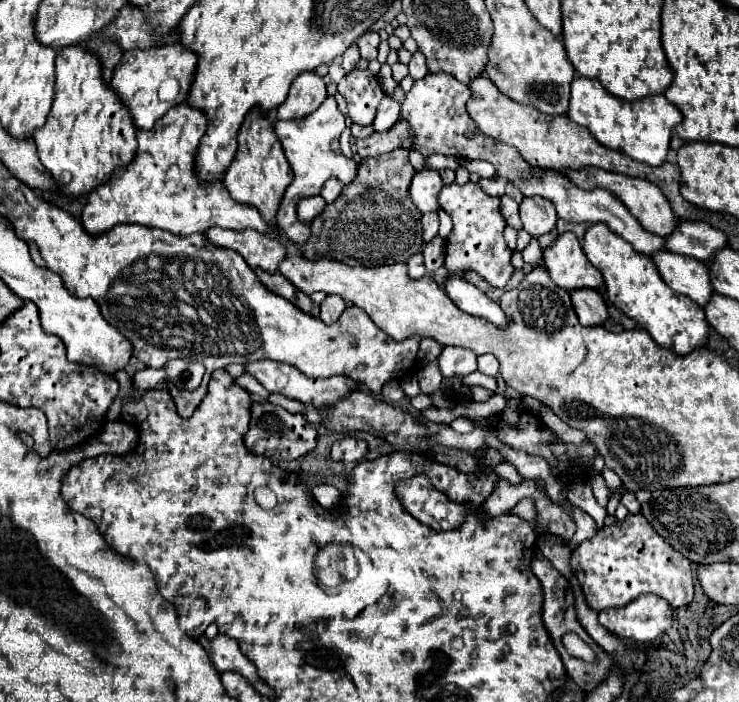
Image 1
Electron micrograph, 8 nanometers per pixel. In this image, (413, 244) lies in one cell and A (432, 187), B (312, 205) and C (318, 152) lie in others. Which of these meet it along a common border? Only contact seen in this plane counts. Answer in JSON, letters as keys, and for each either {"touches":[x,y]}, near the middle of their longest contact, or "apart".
{"A":{"touches":[411,197]},"B":{"touches":[319,213]},"C":{"touches":[310,235]}}

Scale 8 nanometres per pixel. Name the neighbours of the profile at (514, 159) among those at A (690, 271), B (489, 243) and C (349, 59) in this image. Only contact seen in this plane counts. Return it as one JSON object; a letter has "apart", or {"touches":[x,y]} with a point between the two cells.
{"A":{"touches":[658,252]},"B":"apart","C":"apart"}

